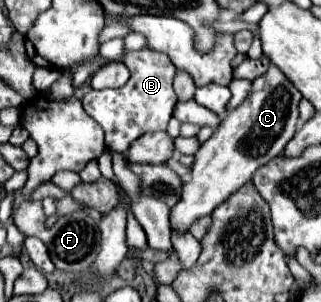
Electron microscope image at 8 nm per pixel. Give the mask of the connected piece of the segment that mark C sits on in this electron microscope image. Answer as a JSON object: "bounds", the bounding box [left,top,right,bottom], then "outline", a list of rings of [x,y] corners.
{"bounds":[170,63,300,231],"outline":[[[272,63],[264,75],[252,81],[252,89],[246,99],[226,113],[214,135],[202,143],[200,151],[194,155],[196,161],[192,165],[192,177],[182,187],[182,199],[170,211],[170,221],[176,231],[188,231],[192,221],[210,215],[218,203],[248,183],[258,167],[284,151],[286,143],[296,133],[300,99],[300,91]]]}

